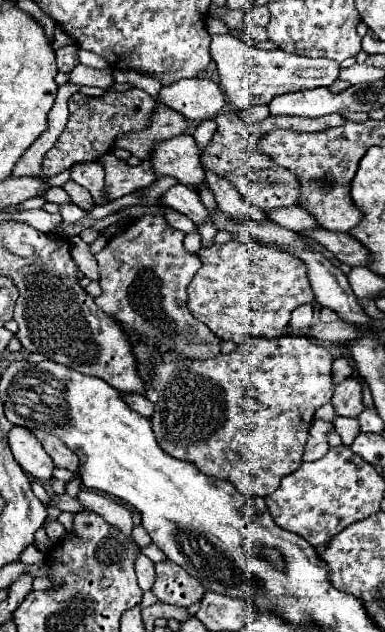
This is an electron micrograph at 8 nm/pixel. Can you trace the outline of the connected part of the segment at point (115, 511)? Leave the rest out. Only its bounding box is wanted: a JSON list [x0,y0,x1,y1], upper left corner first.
[79,491,135,545]

